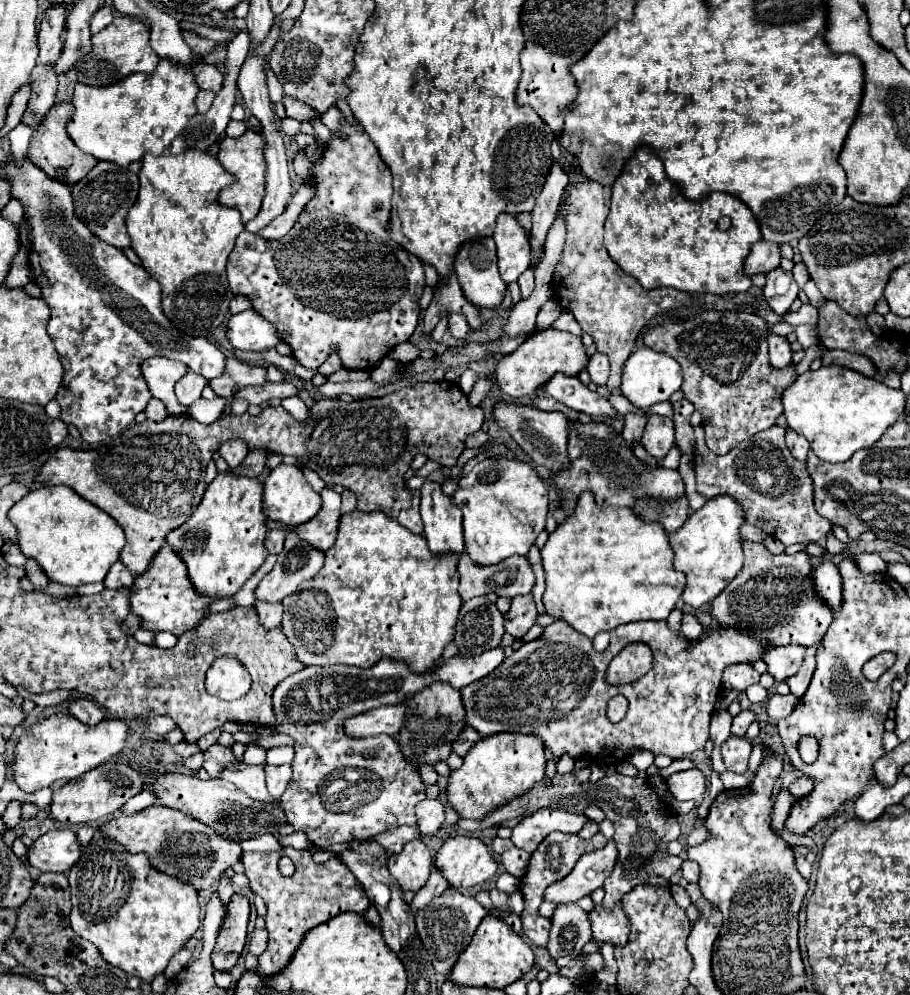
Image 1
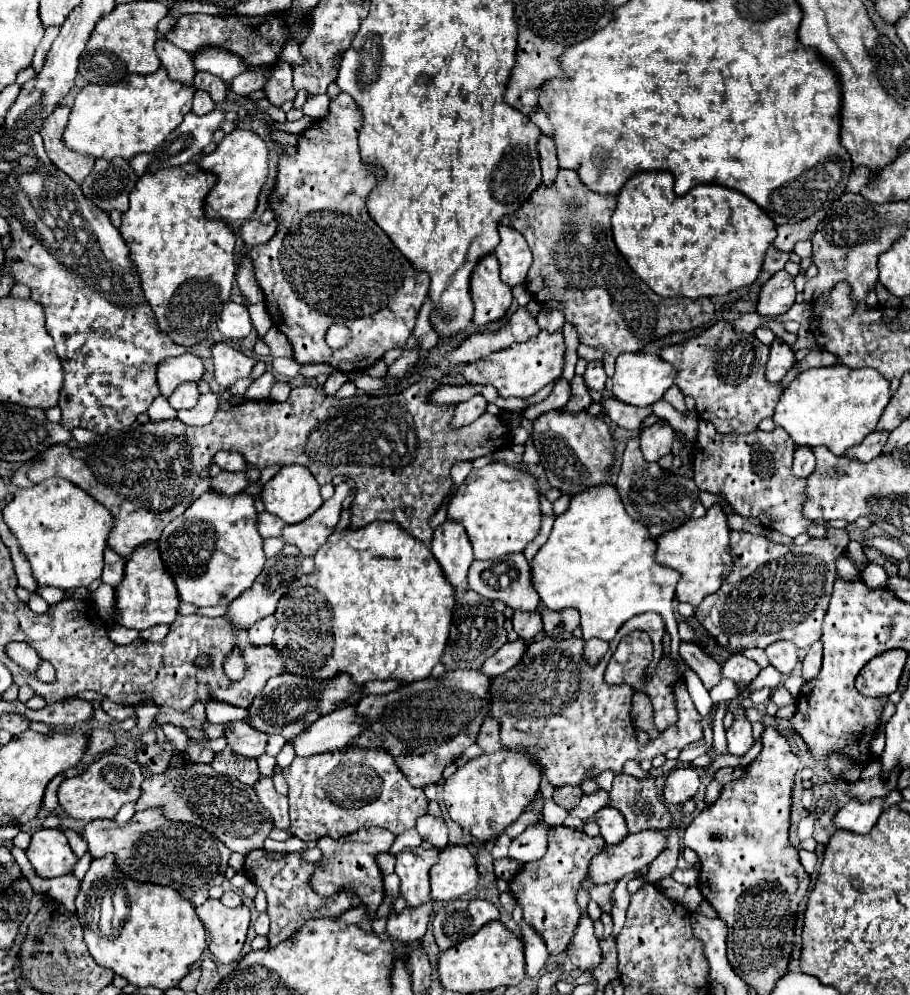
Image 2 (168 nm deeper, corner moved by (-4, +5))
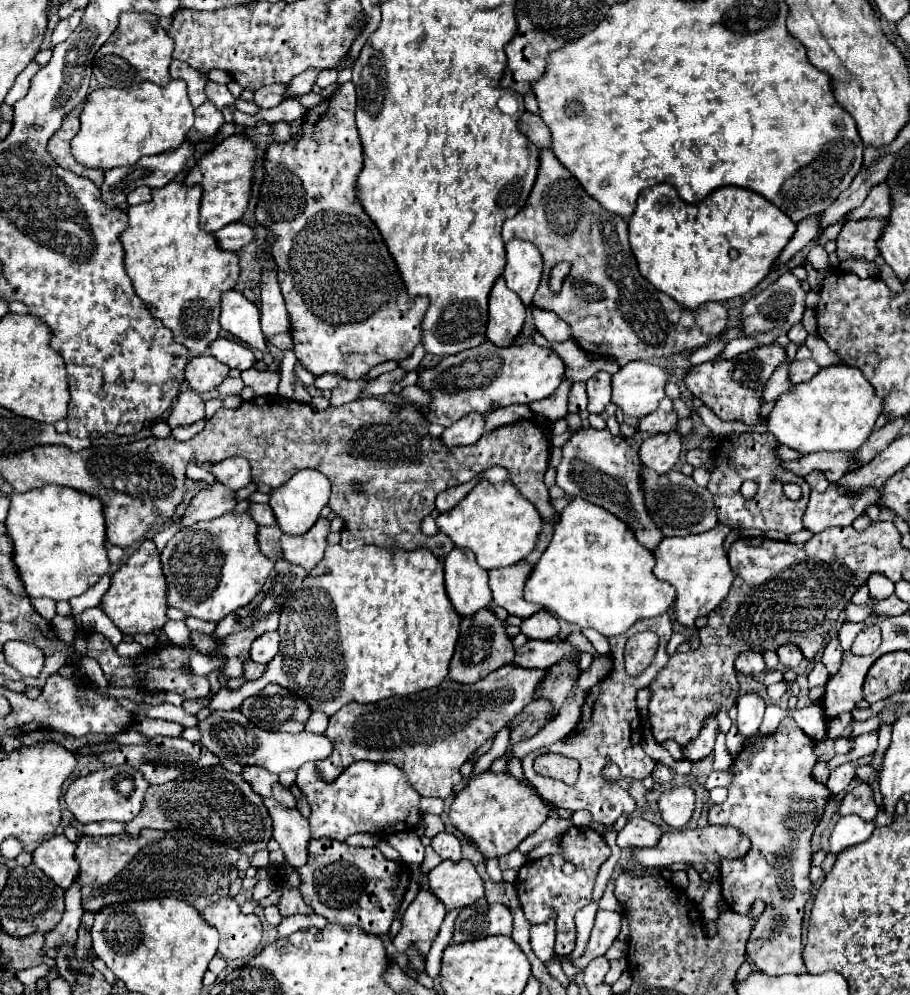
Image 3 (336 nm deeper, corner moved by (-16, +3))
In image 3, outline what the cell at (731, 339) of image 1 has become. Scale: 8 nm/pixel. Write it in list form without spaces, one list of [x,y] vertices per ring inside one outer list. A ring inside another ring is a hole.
[[[768,345],[750,349],[736,359],[718,359],[706,361],[700,365],[688,367],[686,387],[692,395],[700,397],[706,407],[710,407],[722,421],[742,421],[748,427],[758,427],[766,423],[766,417],[760,415],[760,407],[764,403],[764,387],[774,373],[774,369],[786,361],[786,351],[780,345]]]

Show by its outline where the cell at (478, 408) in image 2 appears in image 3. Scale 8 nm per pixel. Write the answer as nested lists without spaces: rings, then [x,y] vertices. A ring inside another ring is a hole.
[[[466,415],[460,419],[460,423],[448,427],[440,439],[444,441],[446,447],[456,447],[456,445],[472,445],[476,439],[482,437],[486,425],[486,415]]]

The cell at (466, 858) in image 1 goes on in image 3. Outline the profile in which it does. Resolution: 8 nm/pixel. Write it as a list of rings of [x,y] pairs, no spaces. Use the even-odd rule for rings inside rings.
[[[460,859],[460,863],[442,861],[430,871],[428,879],[432,893],[446,905],[448,911],[470,905],[484,895],[484,883],[468,859]]]

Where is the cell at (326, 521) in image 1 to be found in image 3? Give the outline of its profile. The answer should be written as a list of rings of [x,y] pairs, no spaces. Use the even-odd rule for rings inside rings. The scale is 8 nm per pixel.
[[[320,517],[318,523],[304,535],[282,535],[280,537],[280,547],[284,553],[282,559],[288,559],[290,563],[302,565],[306,571],[312,571],[324,557],[328,533],[330,521]]]

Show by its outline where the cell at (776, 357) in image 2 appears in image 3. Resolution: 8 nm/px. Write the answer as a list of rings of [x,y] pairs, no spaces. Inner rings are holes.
[[[786,359],[784,365],[776,367],[774,375],[770,377],[766,389],[764,389],[764,401],[774,401],[778,399],[784,391],[788,391],[792,387],[792,381],[788,379],[788,363],[792,363],[790,359]]]

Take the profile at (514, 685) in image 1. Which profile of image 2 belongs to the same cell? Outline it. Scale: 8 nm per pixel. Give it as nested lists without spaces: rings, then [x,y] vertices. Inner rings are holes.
[[[642,613],[640,617],[632,617],[632,621],[626,621],[616,637],[610,641],[610,651],[602,657],[602,661],[596,667],[588,667],[582,659],[582,649],[584,641],[576,637],[568,637],[560,643],[556,643],[552,637],[544,637],[542,641],[536,641],[528,645],[528,653],[524,655],[524,661],[516,665],[516,669],[510,669],[508,673],[500,675],[492,683],[492,717],[500,721],[500,737],[502,745],[506,749],[514,751],[524,751],[528,753],[542,769],[542,775],[548,779],[552,787],[564,787],[564,785],[580,785],[586,781],[586,773],[592,771],[592,779],[598,777],[602,771],[614,771],[616,775],[622,773],[626,761],[636,761],[642,763],[644,759],[652,761],[656,755],[664,755],[670,749],[684,749],[686,745],[692,745],[702,739],[702,719],[686,691],[686,685],[676,685],[676,709],[678,709],[678,725],[672,729],[666,729],[658,735],[658,739],[652,739],[648,745],[640,745],[636,741],[636,727],[632,725],[630,719],[630,705],[632,705],[632,695],[634,689],[628,685],[608,685],[604,681],[604,669],[612,657],[612,651],[620,643],[624,635],[630,631],[646,631],[652,639],[654,645],[654,657],[648,667],[648,675],[656,669],[660,657],[664,655],[662,649],[662,617],[658,613]]]

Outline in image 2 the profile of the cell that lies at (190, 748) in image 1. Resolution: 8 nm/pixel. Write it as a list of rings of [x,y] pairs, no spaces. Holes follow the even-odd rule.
[[[164,723],[162,731],[164,731],[166,739],[174,743],[174,747],[178,747],[178,749],[186,749],[188,747],[188,735],[184,733],[182,727],[174,727],[170,723]]]

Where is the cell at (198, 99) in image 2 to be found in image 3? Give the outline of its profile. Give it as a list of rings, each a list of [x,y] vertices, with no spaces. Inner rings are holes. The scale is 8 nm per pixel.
[[[204,101],[194,113],[196,113],[196,123],[194,123],[194,127],[196,127],[204,137],[212,137],[212,135],[224,125],[224,117],[222,117],[220,109],[216,109],[214,103]]]

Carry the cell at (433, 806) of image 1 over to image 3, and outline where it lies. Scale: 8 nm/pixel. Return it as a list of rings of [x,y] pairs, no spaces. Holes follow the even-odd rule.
[[[438,833],[436,837],[432,837],[432,849],[442,857],[442,859],[452,859],[452,861],[458,861],[462,859],[460,855],[460,841],[456,835],[452,833]]]

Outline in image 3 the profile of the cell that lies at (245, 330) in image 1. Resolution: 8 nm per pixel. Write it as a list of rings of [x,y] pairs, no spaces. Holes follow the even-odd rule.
[[[226,291],[222,295],[220,327],[244,341],[248,347],[260,351],[266,349],[264,335],[260,331],[260,311],[238,291]]]

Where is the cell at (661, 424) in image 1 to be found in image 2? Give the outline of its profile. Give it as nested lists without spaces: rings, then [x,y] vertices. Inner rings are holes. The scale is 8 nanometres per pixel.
[[[658,421],[640,433],[640,451],[648,463],[658,461],[672,447],[674,429],[666,421]]]

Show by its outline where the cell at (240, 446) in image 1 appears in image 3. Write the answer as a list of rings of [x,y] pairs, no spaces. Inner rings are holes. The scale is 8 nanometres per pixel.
[[[228,457],[216,465],[212,465],[212,473],[216,479],[230,489],[238,491],[250,483],[250,463],[244,457]]]

